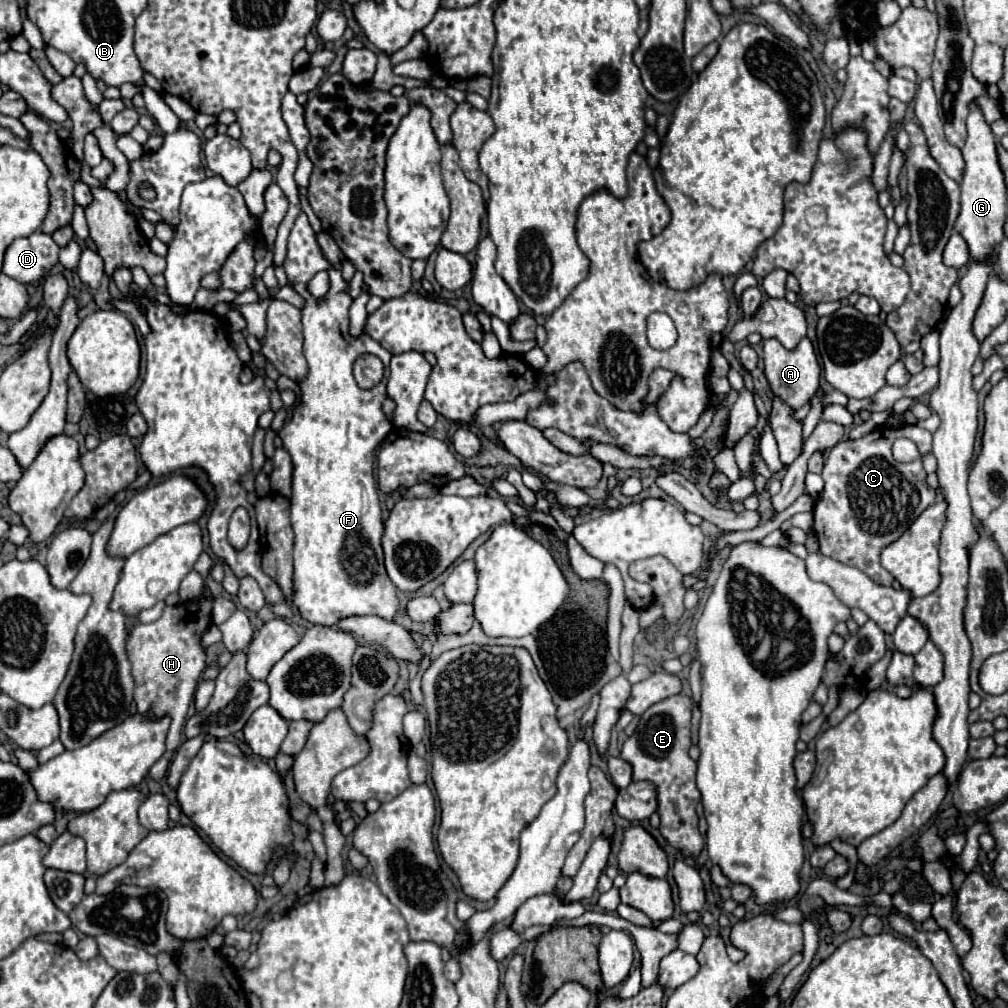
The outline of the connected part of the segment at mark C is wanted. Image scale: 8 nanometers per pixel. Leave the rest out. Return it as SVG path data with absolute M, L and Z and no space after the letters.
M907 423L875 429L861 439L845 439L827 453L823 467L825 489L813 507L813 531L819 539L821 553L861 569L881 585L891 585L895 581L893 575L879 563L881 549L899 539L907 527L935 503L937 495L935 489L929 489L925 483L927 475L921 459L911 463L897 463L893 459L891 445L899 437L911 439L921 453L931 451L933 435L919 425Z

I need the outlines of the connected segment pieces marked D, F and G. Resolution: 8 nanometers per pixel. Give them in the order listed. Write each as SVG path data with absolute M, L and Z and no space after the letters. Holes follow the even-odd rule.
M35 231L29 237L15 239L7 247L3 273L19 283L39 281L53 269L53 265L59 263L57 253L59 245L53 241L53 237L43 231Z
M301 211L287 245L287 257L283 263L287 273L289 285L305 299L301 309L301 323L303 323L303 351L309 363L309 373L305 379L299 381L301 399L293 409L291 417L285 421L279 437L283 439L283 447L289 451L293 459L293 495L291 495L291 525L295 531L295 573L293 573L293 605L297 605L303 619L317 625L335 625L339 619L349 615L379 615L383 619L393 619L397 613L397 587L389 581L383 563L383 549L381 549L381 533L383 533L383 519L379 509L379 497L373 477L373 463L375 463L375 449L393 429L393 423L383 413L383 395L387 397L385 383L389 375L389 359L391 353L383 349L377 341L369 335L361 333L353 337L349 333L349 283L343 279L341 269L335 269L323 255L315 231L309 225L307 215ZM317 271L327 271L331 277L331 291L327 297L319 301L307 291L309 279ZM361 353L377 355L385 365L383 381L373 389L359 389L355 377L351 373L355 359Z
M975 101L969 105L967 141L961 151L965 159L965 177L961 183L961 213L955 221L955 231L967 241L971 257L983 261L987 255L993 253L995 245L999 245L1005 235L1003 223L1007 217L1007 189L997 157L995 135Z

